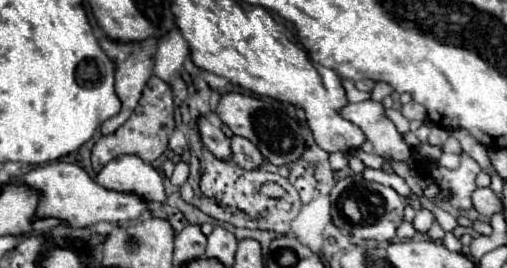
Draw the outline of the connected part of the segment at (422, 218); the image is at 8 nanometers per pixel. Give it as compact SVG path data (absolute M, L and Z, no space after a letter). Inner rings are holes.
M420 208L420 210L416 212L416 218L414 218L412 226L414 226L418 232L424 232L424 234L426 234L426 232L430 230L432 222L434 222L434 214L432 214L428 208Z

